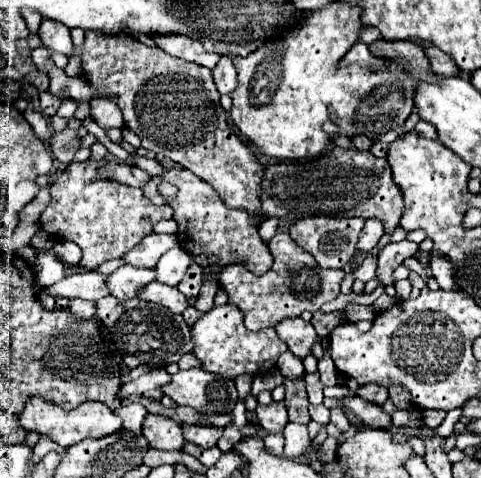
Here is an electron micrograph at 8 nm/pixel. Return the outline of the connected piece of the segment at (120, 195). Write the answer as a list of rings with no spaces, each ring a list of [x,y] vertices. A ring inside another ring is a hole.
[[[94,142],[90,150],[90,160],[70,164],[50,186],[52,200],[40,216],[40,226],[44,232],[54,238],[76,242],[82,248],[80,266],[86,270],[94,270],[106,260],[120,258],[124,252],[132,250],[142,240],[142,236],[152,232],[154,222],[172,218],[170,206],[154,206],[140,188],[130,188],[100,178],[96,174],[96,166],[100,160],[106,160],[108,150],[102,142]]]

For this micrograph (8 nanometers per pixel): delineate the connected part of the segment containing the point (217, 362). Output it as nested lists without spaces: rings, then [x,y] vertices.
[[[232,304],[214,306],[210,312],[202,314],[192,324],[190,332],[194,342],[192,354],[202,362],[202,368],[224,378],[236,378],[240,374],[256,374],[258,370],[270,370],[276,364],[280,352],[286,350],[286,344],[278,338],[274,328],[250,332],[244,326],[242,312]]]

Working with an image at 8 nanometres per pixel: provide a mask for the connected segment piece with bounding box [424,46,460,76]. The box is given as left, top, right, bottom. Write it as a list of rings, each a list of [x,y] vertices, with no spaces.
[[[426,46],[424,54],[430,60],[430,66],[436,74],[444,74],[444,76],[458,76],[460,74],[460,72],[456,72],[456,64],[452,64],[452,58],[448,54],[436,50],[434,46]]]

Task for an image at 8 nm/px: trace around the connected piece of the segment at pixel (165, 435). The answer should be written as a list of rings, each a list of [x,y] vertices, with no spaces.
[[[154,414],[146,416],[142,434],[148,440],[150,448],[158,448],[166,452],[180,452],[186,442],[182,438],[182,430],[178,422],[164,416],[154,416]]]

